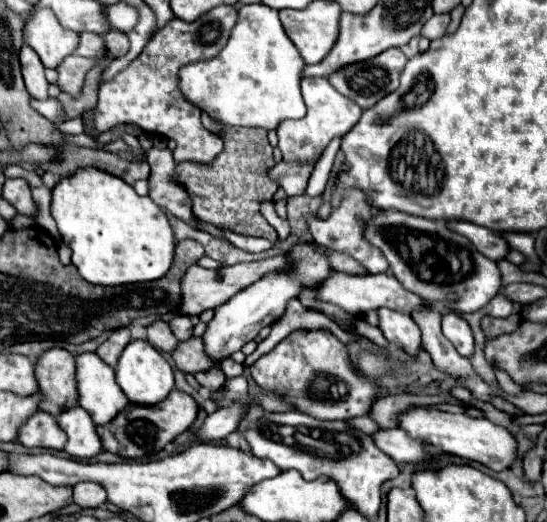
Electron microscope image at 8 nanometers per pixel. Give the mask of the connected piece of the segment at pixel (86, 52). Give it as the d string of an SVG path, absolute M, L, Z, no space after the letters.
M83 32L79 34L79 46L75 48L77 56L87 56L87 58L97 58L105 50L105 40L99 34L93 32Z

